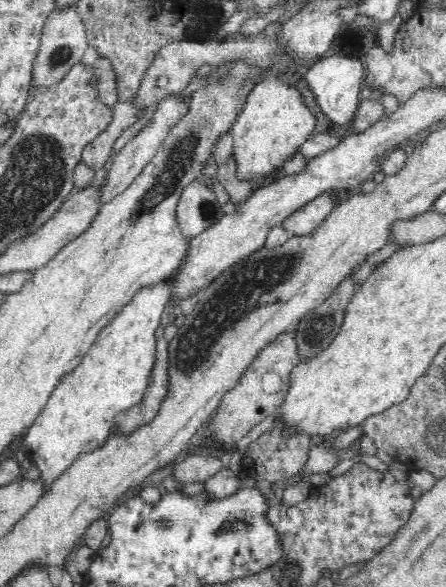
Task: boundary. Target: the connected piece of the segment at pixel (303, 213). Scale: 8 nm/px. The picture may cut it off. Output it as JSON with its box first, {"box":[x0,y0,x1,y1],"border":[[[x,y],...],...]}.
{"box":[281,193,334,236],"border":[[[330,193],[323,194],[290,215],[281,226],[293,236],[309,235],[333,210],[334,201]]]}

